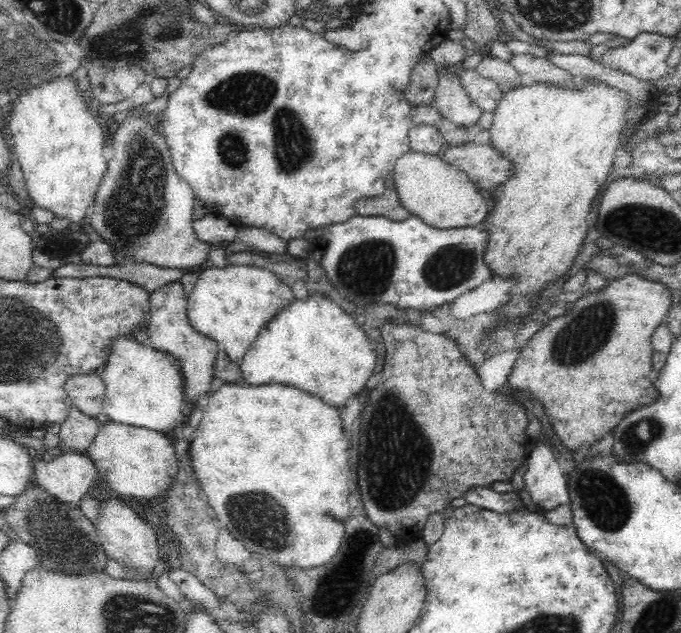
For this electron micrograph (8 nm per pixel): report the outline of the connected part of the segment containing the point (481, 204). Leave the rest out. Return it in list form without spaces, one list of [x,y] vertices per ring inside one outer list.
[[[411,150],[398,158],[392,173],[400,205],[431,228],[449,230],[480,225],[490,210],[490,202],[487,202],[477,186],[470,182],[468,175],[437,154],[424,154]]]

